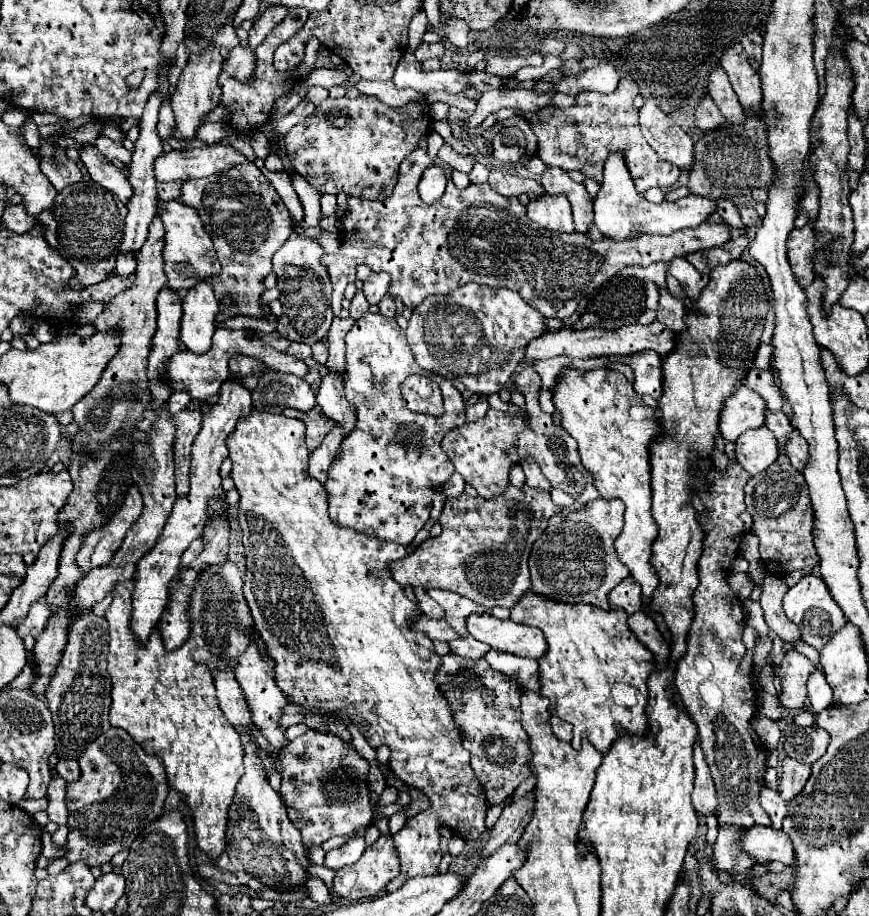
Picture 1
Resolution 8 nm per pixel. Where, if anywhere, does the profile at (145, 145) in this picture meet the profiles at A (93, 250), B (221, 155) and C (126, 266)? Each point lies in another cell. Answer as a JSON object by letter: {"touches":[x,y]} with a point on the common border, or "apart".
{"A":{"touches":[123,228]},"B":{"touches":[152,167]},"C":{"touches":[127,252]}}

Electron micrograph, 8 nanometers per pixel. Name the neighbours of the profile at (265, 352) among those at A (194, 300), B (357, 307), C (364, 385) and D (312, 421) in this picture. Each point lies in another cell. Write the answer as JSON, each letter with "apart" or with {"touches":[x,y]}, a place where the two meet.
{"A":{"touches":[207,351]},"B":"apart","C":"apart","D":"apart"}

